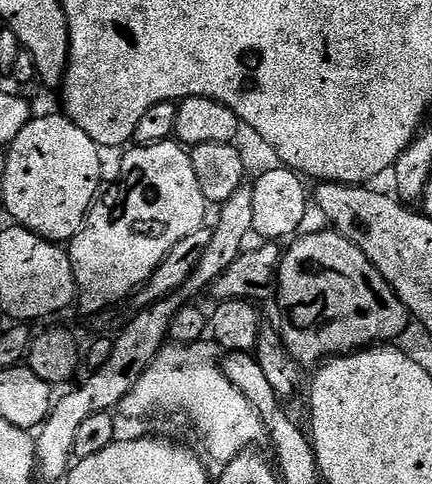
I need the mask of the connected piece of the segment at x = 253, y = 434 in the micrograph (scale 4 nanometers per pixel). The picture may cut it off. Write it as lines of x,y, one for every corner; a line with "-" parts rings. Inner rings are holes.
213,340
192,344
167,344
152,360
124,400
116,407
117,413
138,422
153,414
183,414
202,433
206,450
218,461
225,464
240,452
251,449
254,442
263,441
264,431
261,414
248,402
244,393
234,387
222,371
220,347

